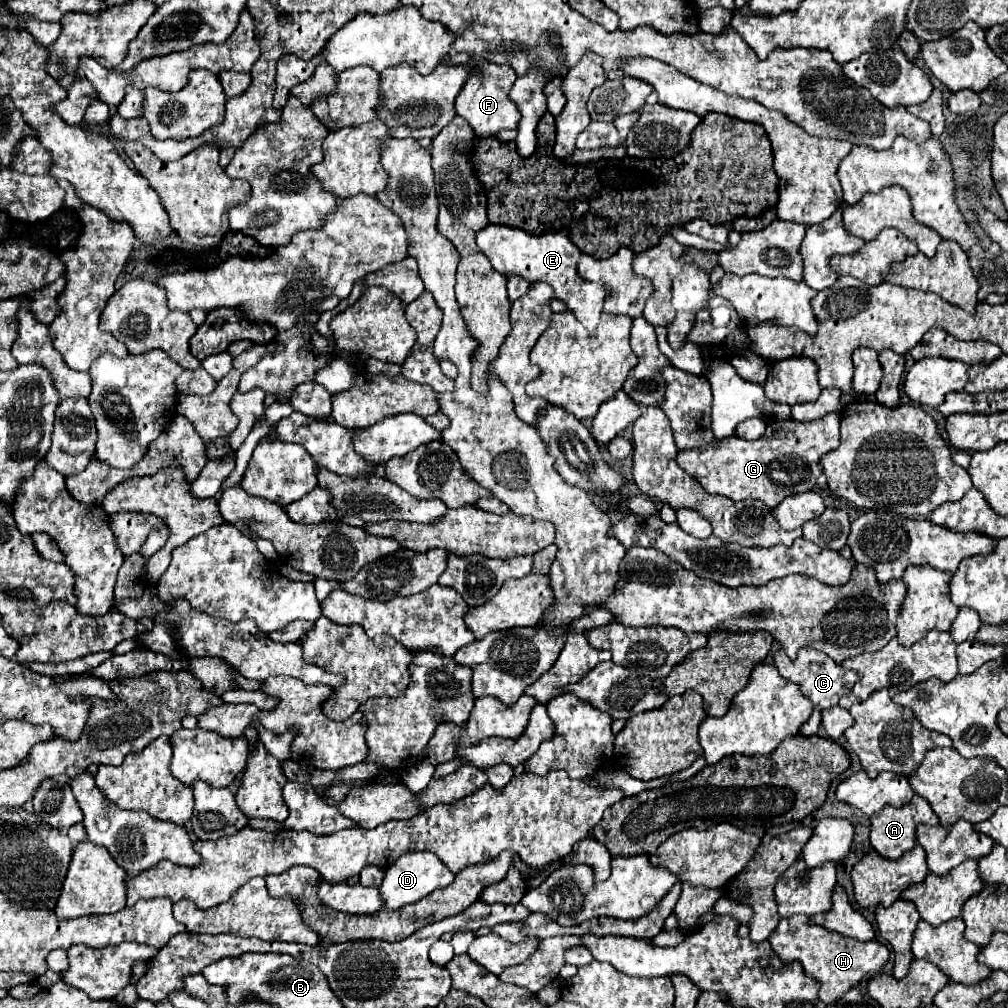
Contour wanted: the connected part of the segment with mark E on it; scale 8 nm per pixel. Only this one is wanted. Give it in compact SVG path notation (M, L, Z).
M487 225L477 233L477 245L491 261L493 269L503 275L521 275L529 283L545 281L555 289L557 299L561 299L567 309L587 327L593 329L599 323L599 313L605 301L605 289L591 281L585 281L577 275L577 259L581 251L569 241L565 233L545 233L545 235L529 235L527 231L517 231L515 227Z

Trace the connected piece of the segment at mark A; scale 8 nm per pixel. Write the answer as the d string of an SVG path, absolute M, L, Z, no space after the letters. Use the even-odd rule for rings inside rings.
M915 795L911 799L911 803L901 807L901 809L895 809L895 807L887 805L871 819L871 845L885 859L899 859L901 855L909 853L915 847L915 829L921 823L925 823L925 825L939 825L939 819L937 819L937 815L931 809L927 799Z

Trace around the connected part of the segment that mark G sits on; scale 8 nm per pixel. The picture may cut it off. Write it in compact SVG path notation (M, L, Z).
M829 413L811 423L785 419L771 423L761 439L745 441L737 435L717 439L709 447L683 449L677 463L693 475L707 493L725 495L733 501L759 499L769 509L777 507L787 495L811 491L817 477L823 473L819 461L825 453L839 447L839 415Z

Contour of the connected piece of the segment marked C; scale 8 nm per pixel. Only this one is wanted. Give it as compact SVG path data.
M807 647L807 649L801 649L795 661L791 661L791 659L785 655L785 651L779 649L777 655L775 655L775 667L779 669L779 673L781 673L785 679L797 683L797 685L801 687L801 693L813 703L813 707L815 707L815 709L821 709L821 711L827 709L827 707L837 705L843 695L849 695L849 693L851 693L853 683L858 681L858 674L855 671L849 671L849 669L845 669L845 667L833 663L833 659L829 659L825 653L813 651L813 649L809 649L809 647Z

